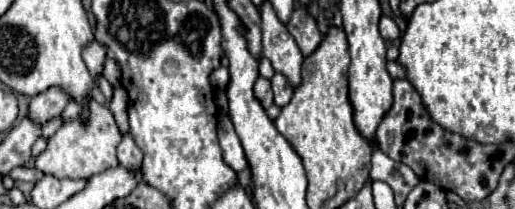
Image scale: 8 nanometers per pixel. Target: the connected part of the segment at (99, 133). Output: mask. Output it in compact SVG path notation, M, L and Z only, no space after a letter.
M90 99L90 123L82 125L78 119L72 123L62 125L54 137L48 139L48 147L44 153L36 157L36 169L40 169L44 175L54 175L58 179L90 179L96 173L102 173L110 167L118 165L116 159L116 147L122 141L122 135L118 131L118 125L110 113L108 107L98 105L94 99Z

